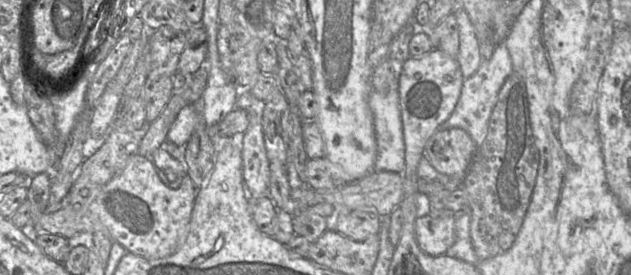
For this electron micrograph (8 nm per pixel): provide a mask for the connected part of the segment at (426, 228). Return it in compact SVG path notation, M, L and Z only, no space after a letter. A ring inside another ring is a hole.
M444 209L439 217L422 212L415 221L419 248L427 255L444 255L455 241L455 215Z

